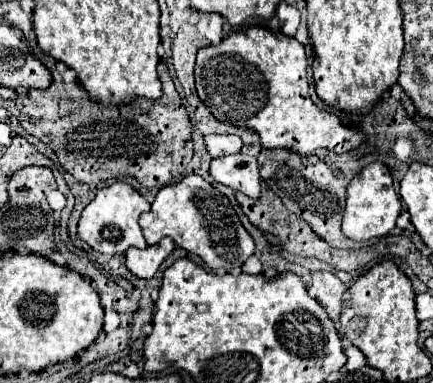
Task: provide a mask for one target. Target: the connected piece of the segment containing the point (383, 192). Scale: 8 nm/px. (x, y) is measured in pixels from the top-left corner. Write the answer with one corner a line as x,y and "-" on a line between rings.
380,161
370,163
348,185
346,209
342,217
342,233
352,241
368,241
374,237
388,235
394,229
400,211
402,211
402,203
398,199
398,193
392,187
392,175
388,167

